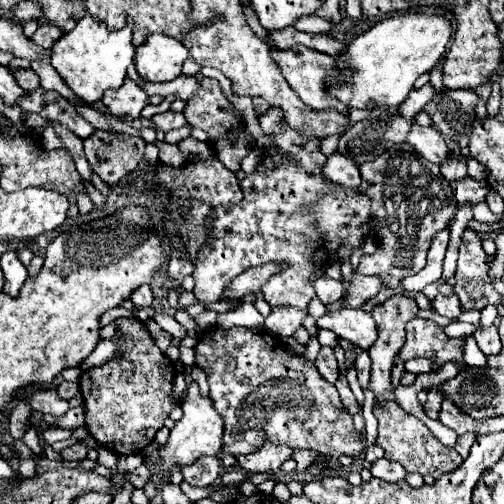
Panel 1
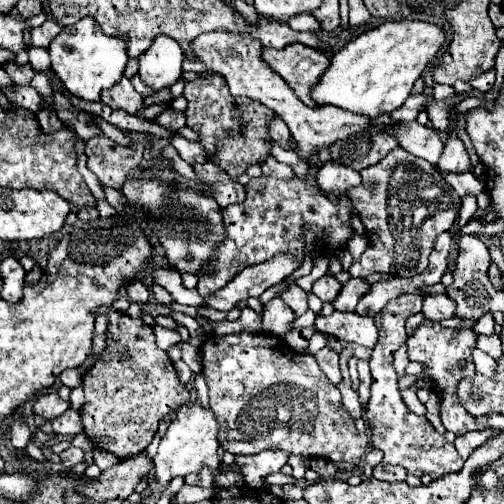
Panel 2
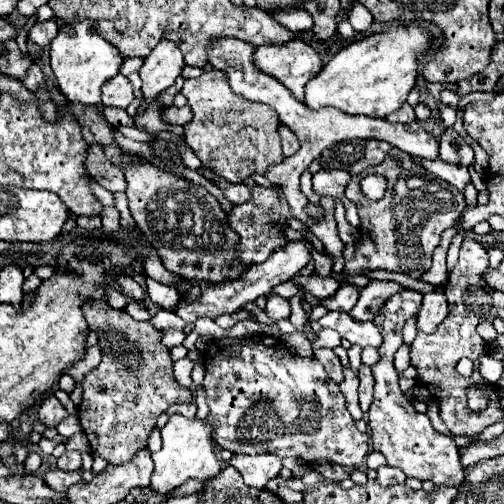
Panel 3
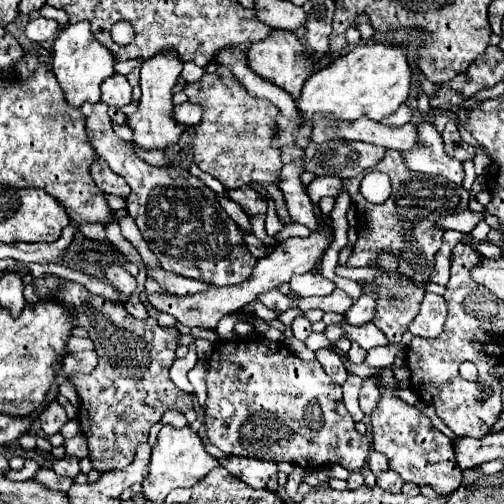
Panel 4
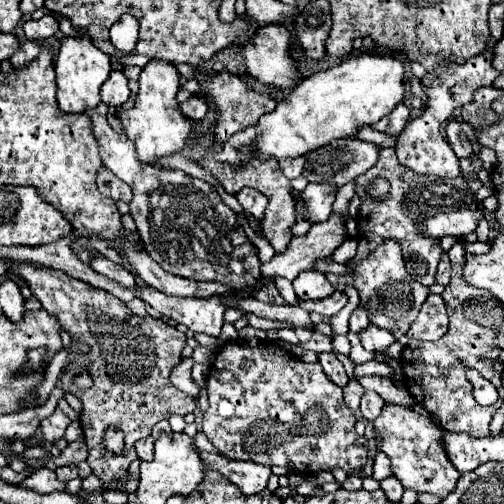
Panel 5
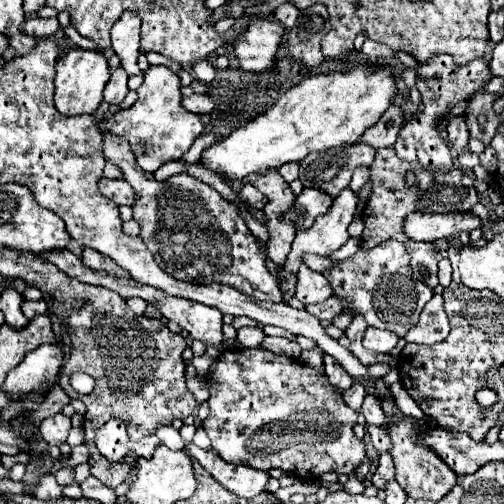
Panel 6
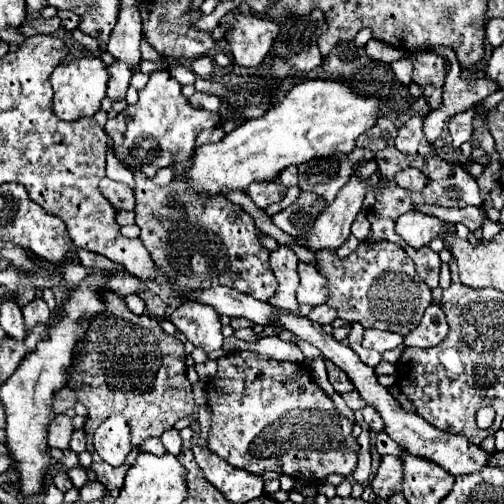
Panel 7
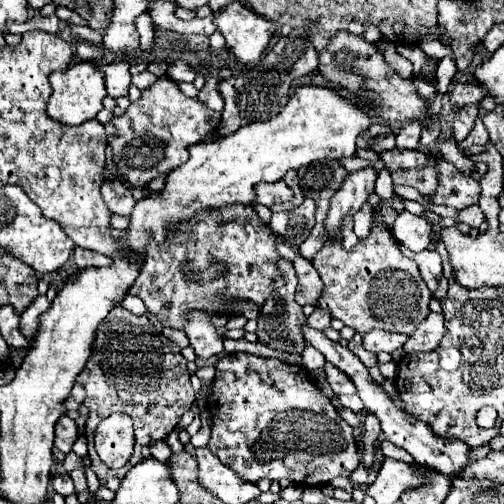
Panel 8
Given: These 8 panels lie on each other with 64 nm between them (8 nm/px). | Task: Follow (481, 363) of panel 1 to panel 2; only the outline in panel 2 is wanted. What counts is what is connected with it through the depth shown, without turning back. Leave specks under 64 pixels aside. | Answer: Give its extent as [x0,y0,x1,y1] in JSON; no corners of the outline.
[472,350,496,378]

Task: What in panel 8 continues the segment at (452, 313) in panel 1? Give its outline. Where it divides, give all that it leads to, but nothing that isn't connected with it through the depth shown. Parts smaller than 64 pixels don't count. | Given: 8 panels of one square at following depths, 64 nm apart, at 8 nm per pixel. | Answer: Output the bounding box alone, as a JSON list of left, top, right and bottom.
[404,312,446,354]

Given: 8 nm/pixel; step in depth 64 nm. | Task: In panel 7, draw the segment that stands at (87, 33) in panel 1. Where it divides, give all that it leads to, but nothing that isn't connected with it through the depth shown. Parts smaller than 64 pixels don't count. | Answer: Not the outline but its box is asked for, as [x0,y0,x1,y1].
[50,56,108,122]

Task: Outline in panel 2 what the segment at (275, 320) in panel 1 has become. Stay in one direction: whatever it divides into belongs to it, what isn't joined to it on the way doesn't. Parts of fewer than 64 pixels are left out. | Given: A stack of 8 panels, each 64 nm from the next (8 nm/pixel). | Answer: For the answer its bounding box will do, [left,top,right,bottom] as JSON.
[264,298,294,338]

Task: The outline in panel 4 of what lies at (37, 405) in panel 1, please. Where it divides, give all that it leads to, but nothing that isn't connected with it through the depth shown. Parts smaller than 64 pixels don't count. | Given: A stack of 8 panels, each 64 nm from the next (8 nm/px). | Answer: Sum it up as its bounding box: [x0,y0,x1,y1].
[40,400,68,438]

